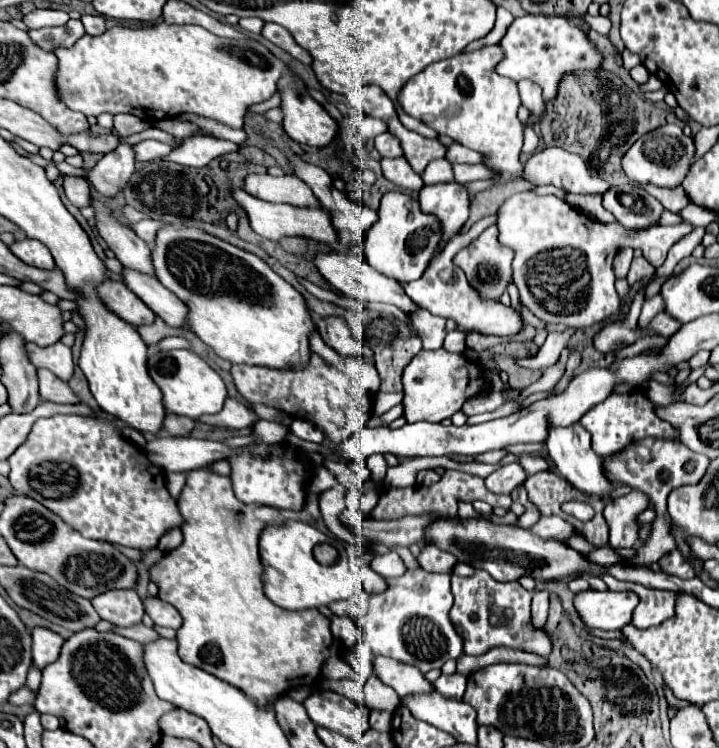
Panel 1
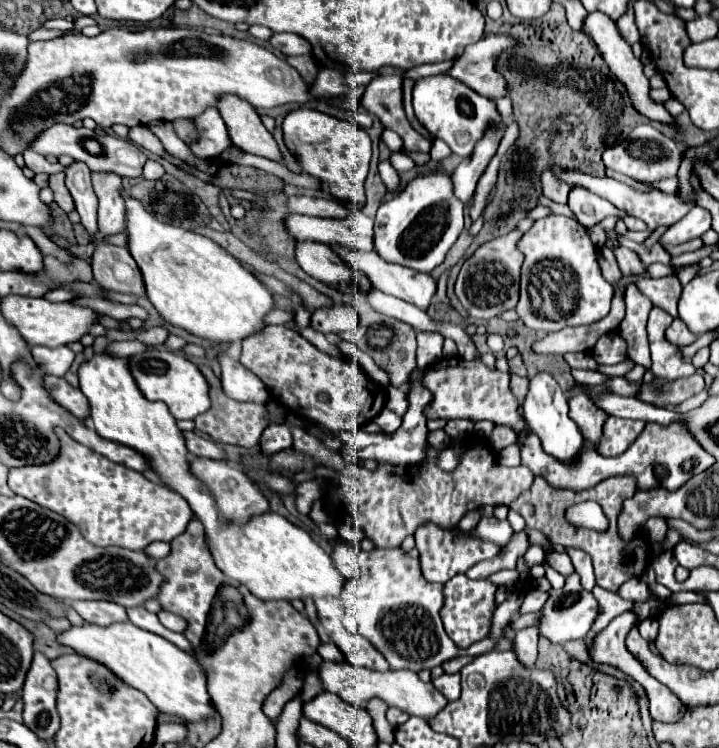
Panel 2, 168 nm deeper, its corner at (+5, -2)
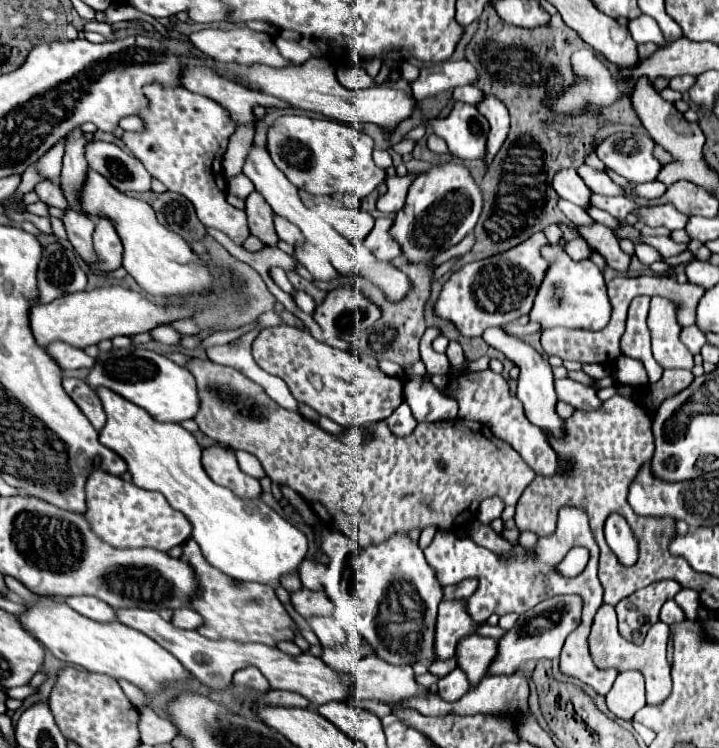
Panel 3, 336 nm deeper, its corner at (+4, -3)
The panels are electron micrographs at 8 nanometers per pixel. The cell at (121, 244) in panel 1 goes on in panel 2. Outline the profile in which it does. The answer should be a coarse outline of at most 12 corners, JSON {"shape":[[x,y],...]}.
{"shape":[[74,161],[64,169],[66,187],[88,233],[96,229],[98,199],[90,169]]}

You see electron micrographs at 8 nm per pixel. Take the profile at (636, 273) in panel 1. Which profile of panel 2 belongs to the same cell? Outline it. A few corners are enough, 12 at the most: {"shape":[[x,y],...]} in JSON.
{"shape":[[614,249],[618,267],[624,275],[646,271],[640,257],[630,249]]}

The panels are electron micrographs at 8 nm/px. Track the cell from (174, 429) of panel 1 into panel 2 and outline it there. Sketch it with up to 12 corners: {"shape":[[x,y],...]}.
{"shape":[[184,431],[194,457],[226,459],[226,451],[194,431]]}

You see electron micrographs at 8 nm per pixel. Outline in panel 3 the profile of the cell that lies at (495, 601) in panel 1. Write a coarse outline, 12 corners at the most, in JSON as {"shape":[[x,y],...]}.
{"shape":[[441,600],[435,650],[455,656],[459,638],[477,634],[465,614],[467,600]]}

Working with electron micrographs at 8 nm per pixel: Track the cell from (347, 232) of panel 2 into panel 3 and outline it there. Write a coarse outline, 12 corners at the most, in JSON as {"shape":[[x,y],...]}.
{"shape":[[393,214],[377,216],[365,238],[379,260],[401,256],[399,244],[389,236]]}

